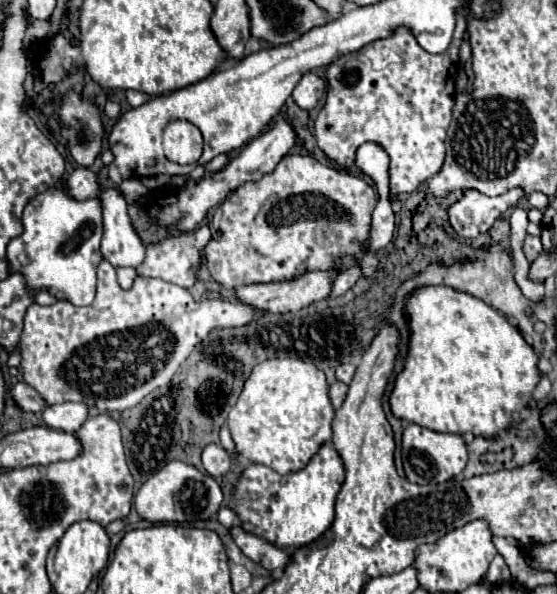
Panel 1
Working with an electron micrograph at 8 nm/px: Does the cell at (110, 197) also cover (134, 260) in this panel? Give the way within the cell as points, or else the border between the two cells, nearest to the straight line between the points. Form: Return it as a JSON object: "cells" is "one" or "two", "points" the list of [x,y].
{"cells":"one","points":[[122,215]]}

